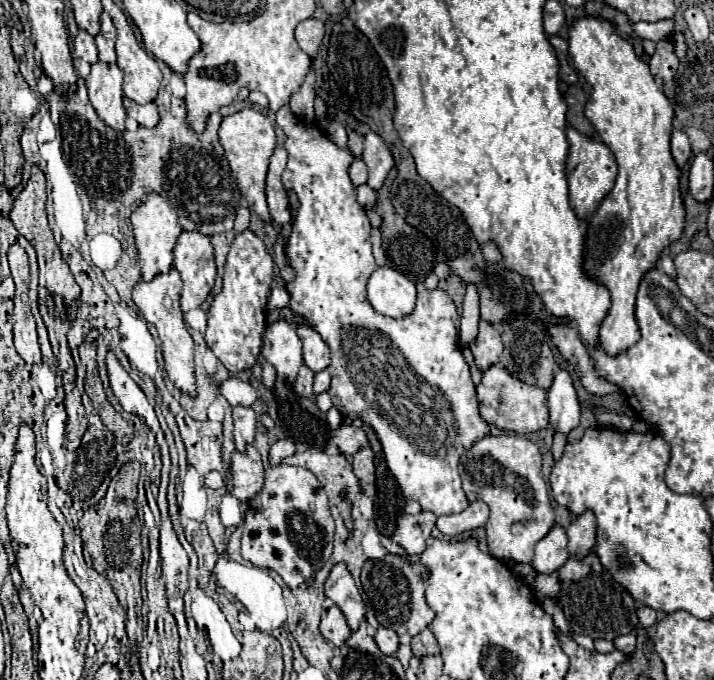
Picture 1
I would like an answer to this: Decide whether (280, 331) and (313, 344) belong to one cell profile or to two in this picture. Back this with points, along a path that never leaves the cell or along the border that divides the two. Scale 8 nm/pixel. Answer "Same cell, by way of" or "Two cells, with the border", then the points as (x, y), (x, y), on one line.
Two cells, with the border (296, 328), (295, 331), (297, 332), (297, 335), (300, 337), (300, 342), (303, 346), (302, 354), (304, 359), (304, 365)

